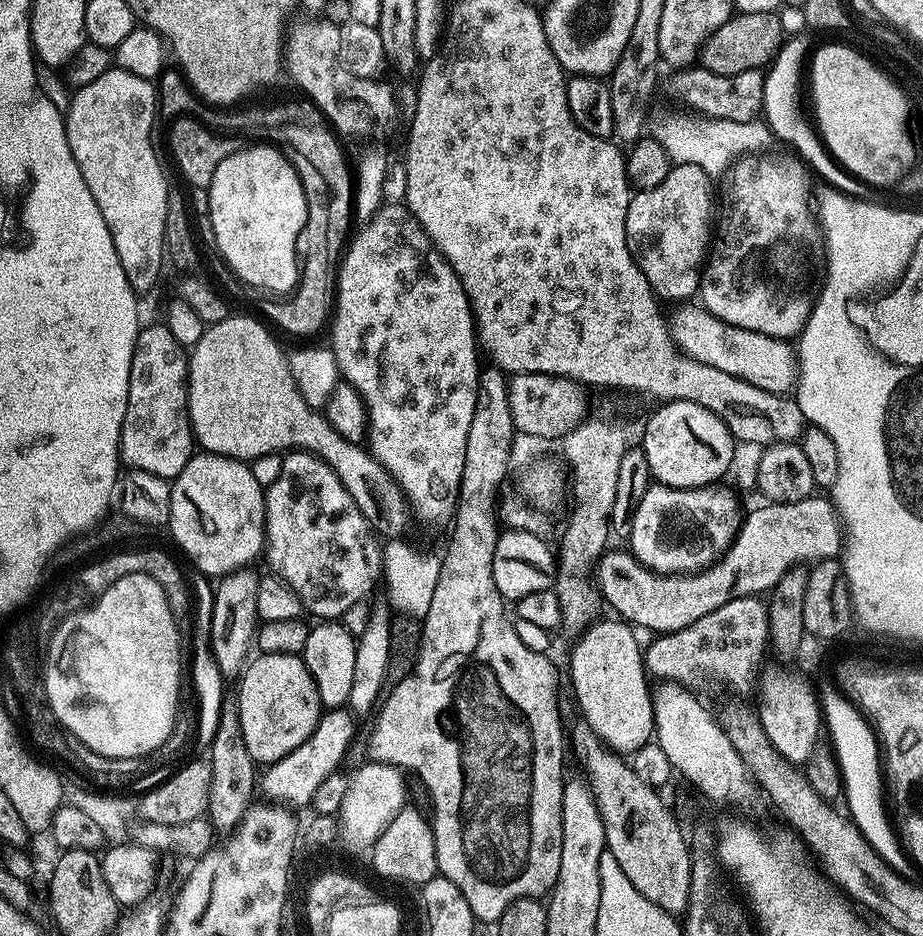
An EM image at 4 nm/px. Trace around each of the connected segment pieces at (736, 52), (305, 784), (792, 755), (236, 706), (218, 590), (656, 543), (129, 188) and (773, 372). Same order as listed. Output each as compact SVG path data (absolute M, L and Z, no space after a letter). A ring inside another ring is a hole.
M740 12L731 16L704 44L702 64L714 74L727 76L755 68L764 70L776 59L785 43L786 33L776 12Z
M347 707L325 711L321 715L318 726L313 730L312 736L302 746L298 746L282 759L267 765L263 769L262 780L272 787L272 792L276 795L273 797L294 806L297 806L296 804L309 805L321 782L341 767L339 764L343 762L344 755L347 754L348 747L352 744L352 735L356 732L352 719L354 719L353 713Z
M758 680L760 708L758 715L766 730L766 738L793 766L802 766L808 761L810 750L814 750L818 739L818 728L822 726L822 704L811 683L804 688L788 688L788 680Z
M235 691L223 693L221 714L218 718L217 732L210 747L210 763L213 777L210 781L209 806L206 813L213 829L231 829L239 824L244 811L253 799L252 790L257 780L258 765L250 758L250 750L246 750L246 738L242 738L242 718L240 717L240 701Z
M248 566L240 567L223 577L214 588L211 649L218 670L223 679L228 682L232 679L235 681L241 673L242 663L240 664L240 659L243 658L244 651L248 647L250 649L253 647L258 627L256 595L258 594L260 576L257 573L252 573L251 570L252 568Z
M656 482L646 490L642 502L638 502L632 515L630 551L643 568L659 572L662 576L690 576L711 568L716 560L725 555L740 533L742 511L740 500L728 488L709 486L707 488L671 488Z
M112 66L102 78L94 78L90 86L77 88L71 95L72 105L68 112L66 108L70 150L78 162L78 170L82 170L82 178L86 178L86 186L90 186L90 194L94 194L94 202L98 202L98 210L102 210L102 219L110 230L110 238L114 238L114 250L118 250L118 262L122 262L130 286L138 294L144 294L159 282L164 260L166 264L164 223L170 181L164 177L164 168L152 145L152 127L158 121L156 84Z
M680 306L676 320L680 323L678 348L691 360L714 366L725 374L734 374L739 380L750 382L767 392L788 394L793 391L798 380L798 360L791 343L783 339L751 332L733 324L722 322L713 312L703 306Z

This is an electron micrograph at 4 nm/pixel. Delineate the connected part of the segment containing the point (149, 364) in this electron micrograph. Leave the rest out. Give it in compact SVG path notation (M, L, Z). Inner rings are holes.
M167 323L152 324L149 328L148 325L141 327L132 355L128 401L120 435L120 459L129 469L146 470L171 482L184 469L188 459L194 455L192 419L188 417L189 359L185 345L180 344L178 338L174 338L174 334L170 334Z

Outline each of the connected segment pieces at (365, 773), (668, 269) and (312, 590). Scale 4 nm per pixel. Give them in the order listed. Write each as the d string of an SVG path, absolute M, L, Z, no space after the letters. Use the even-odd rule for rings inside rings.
M367 763L356 773L351 773L348 789L338 811L339 843L344 843L352 852L367 853L406 804L401 769L391 764Z
M673 163L658 186L633 195L626 210L626 242L657 297L688 302L697 295L713 228L714 180L702 166Z
M292 450L284 456L282 462L282 474L278 474L278 479L273 482L264 494L264 551L263 555L268 556L268 564L273 573L279 576L288 589L291 590L305 609L308 608L316 615L316 618L323 618L324 620L336 620L343 617L346 610L350 610L350 606L354 602L365 599L369 594L368 591L372 588L372 572L374 572L373 565L368 563L368 548L364 544L364 534L367 534L368 527L364 515L360 513L356 503L352 500L350 494L344 488L342 482L338 479L335 472L328 464L318 456L312 455L310 452L303 450Z

